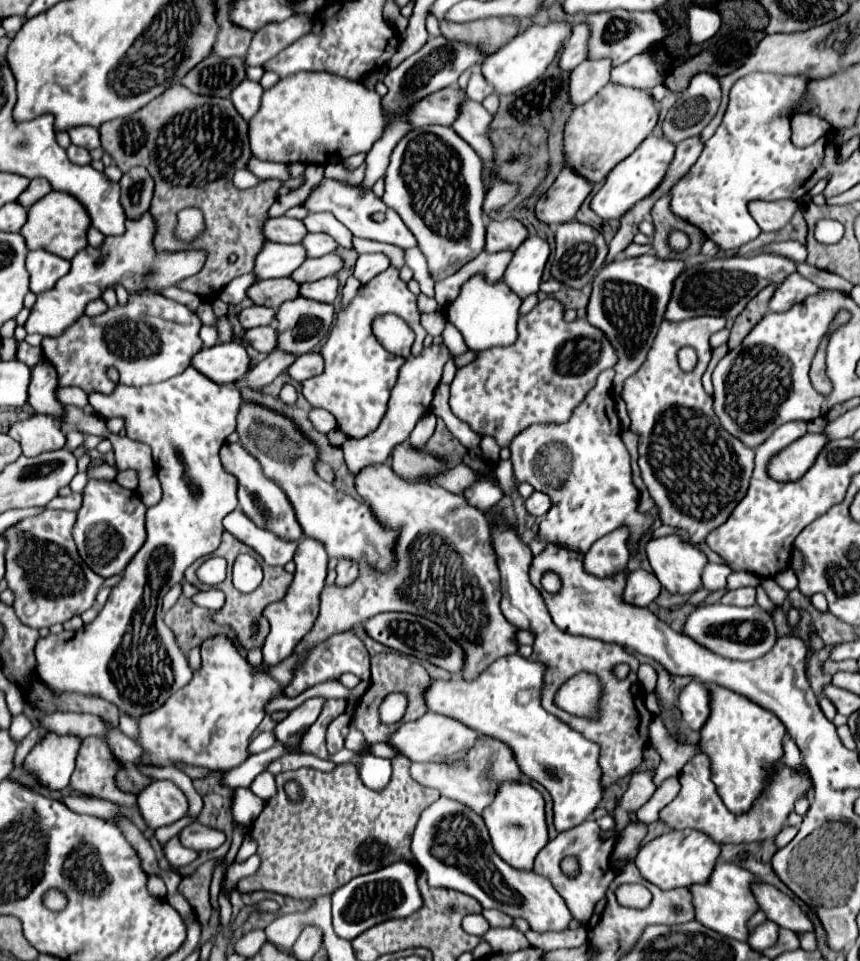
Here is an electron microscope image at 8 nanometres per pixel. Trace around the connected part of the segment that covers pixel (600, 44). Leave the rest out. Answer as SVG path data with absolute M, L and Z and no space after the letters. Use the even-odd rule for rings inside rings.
M611 10L611 12L597 12L587 16L589 24L589 54L587 60L609 58L613 66L619 66L633 56L647 50L651 44L663 40L669 34L669 28L655 12L627 12L627 10Z

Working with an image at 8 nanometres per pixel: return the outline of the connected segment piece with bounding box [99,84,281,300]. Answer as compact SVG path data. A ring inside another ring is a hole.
M173 84L171 88L167 88L167 92L163 92L163 96L157 96L155 100L151 100L151 104L147 104L139 112L135 112L127 118L115 118L115 120L99 126L99 134L103 140L103 150L115 160L115 164L121 172L127 172L133 166L145 166L153 176L155 198L151 202L151 212L157 220L155 246L159 250L181 250L183 246L207 250L209 258L207 258L203 270L197 276L183 280L179 284L179 288L189 290L189 292L199 294L205 300L209 300L233 278L253 272L255 256L265 242L261 228L267 220L269 206L275 202L275 196L277 196L275 190L279 190L281 184L279 184L279 180L263 180L261 184L257 184L255 188L249 188L249 190L237 190L233 186L233 174L237 168L247 166L247 162L251 158L251 148L249 148L249 138L247 138L247 122L233 108L231 100L197 96L181 84ZM189 206L195 206L203 212L205 230L195 240L181 242L175 236L177 212L181 208L189 208ZM231 254L237 254L239 260L229 262Z

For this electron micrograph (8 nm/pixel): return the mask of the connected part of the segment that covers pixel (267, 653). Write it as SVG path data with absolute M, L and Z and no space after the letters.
M311 538L301 540L295 550L293 562L297 568L293 574L291 588L287 588L287 596L283 596L283 600L279 600L279 602L269 604L263 612L271 624L271 630L263 644L263 664L267 668L271 668L271 666L279 664L281 660L285 660L287 656L291 656L295 646L313 628L313 624L319 616L319 596L321 596L321 590L325 586L325 576L327 576L327 552L323 550L323 544L319 544Z

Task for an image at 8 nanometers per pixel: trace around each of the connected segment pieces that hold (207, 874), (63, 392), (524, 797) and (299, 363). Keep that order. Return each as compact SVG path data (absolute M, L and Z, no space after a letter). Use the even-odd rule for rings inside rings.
M213 860L201 864L193 876L187 876L179 884L179 892L187 896L197 920L205 926L211 916L211 902L209 902L209 884L213 874Z
M57 388L57 400L61 404L73 404L83 408L87 404L87 394L81 388Z
M503 782L497 788L493 804L483 810L483 820L489 828L495 852L517 870L533 870L533 860L537 852L547 844L547 824L545 824L545 802L543 796L529 782Z
M309 352L309 354L297 356L297 360L289 366L287 372L289 372L291 380L303 382L303 380L313 378L313 376L323 372L323 358L319 352Z

